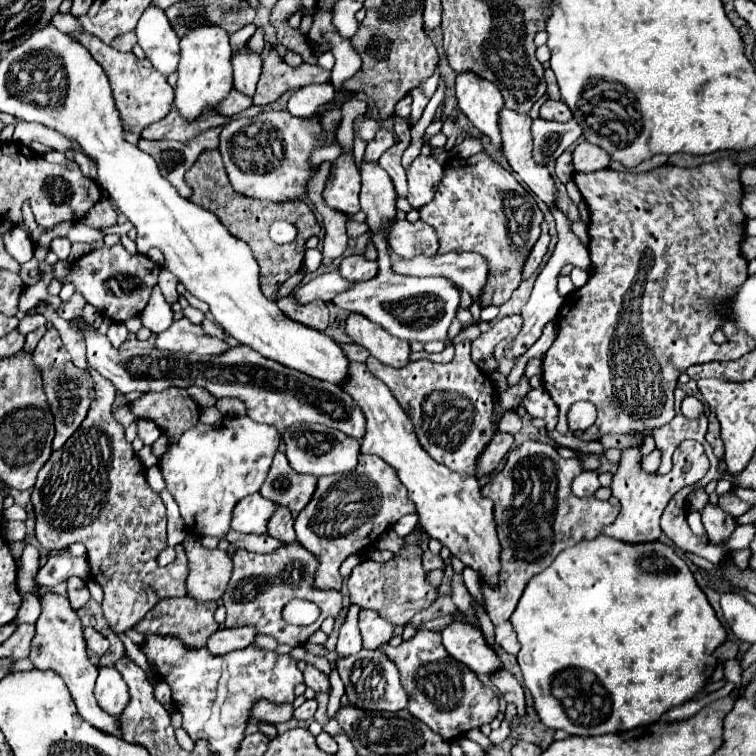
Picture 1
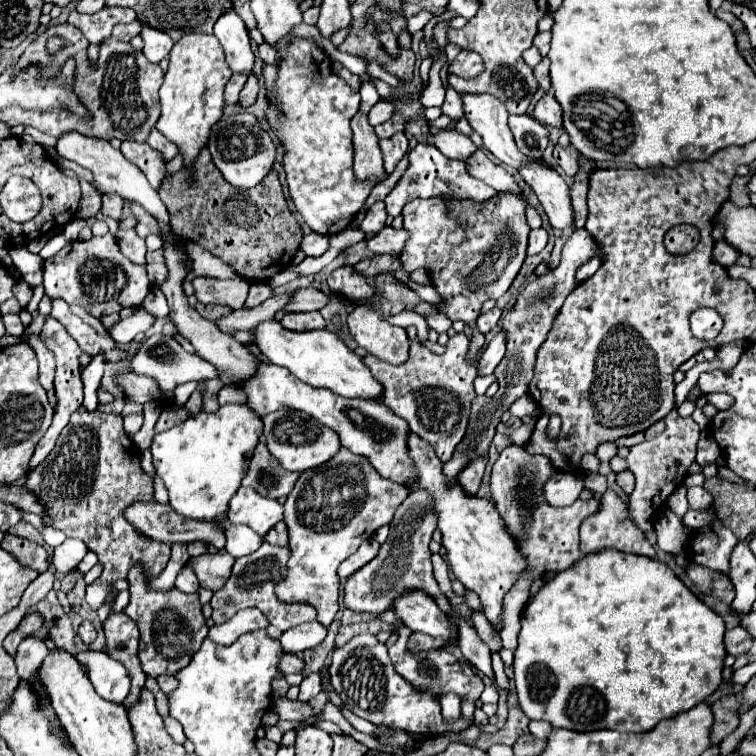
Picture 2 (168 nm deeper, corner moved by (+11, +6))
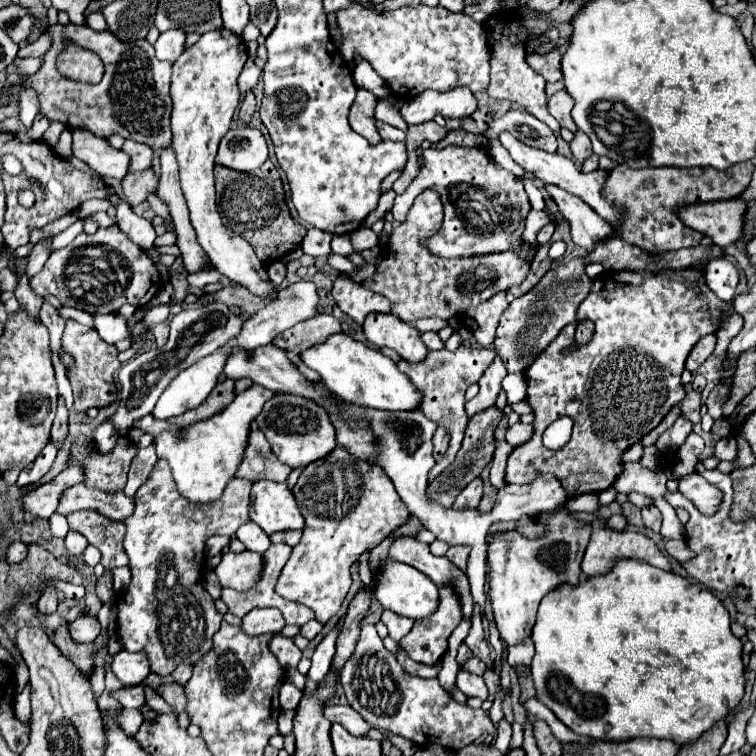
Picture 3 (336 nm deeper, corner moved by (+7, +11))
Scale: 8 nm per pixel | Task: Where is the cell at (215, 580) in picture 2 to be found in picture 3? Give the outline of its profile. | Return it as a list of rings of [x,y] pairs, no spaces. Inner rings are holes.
[[[226,552],[222,562],[216,568],[216,576],[222,586],[234,590],[246,590],[260,580],[260,572],[264,572],[264,558],[256,552]]]

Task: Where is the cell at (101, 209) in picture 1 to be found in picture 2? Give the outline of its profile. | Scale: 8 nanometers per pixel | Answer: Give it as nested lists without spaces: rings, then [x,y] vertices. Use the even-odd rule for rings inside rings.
[[[102,195],[100,215],[102,215],[102,217],[110,217],[110,219],[120,221],[122,205],[124,205],[124,199],[122,199],[122,197],[118,197],[118,195]]]

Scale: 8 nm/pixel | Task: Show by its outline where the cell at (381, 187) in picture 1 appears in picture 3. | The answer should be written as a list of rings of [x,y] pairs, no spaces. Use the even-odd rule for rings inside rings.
[[[358,88],[358,96],[350,108],[350,126],[372,144],[378,144],[382,140],[376,128],[376,120],[374,120],[376,102],[378,98],[372,92]]]

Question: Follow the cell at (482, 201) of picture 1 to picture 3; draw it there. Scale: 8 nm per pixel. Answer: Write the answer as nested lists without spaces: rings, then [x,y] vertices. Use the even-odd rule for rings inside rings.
[[[424,190],[420,196],[416,196],[406,222],[400,224],[400,228],[394,228],[390,234],[390,242],[388,248],[390,252],[386,252],[384,260],[376,266],[376,274],[368,280],[364,280],[364,288],[378,292],[382,296],[386,296],[390,300],[392,306],[392,314],[398,316],[400,320],[412,324],[420,318],[430,318],[430,316],[438,316],[438,318],[452,318],[472,306],[478,306],[482,302],[486,302],[488,298],[492,298],[496,292],[500,290],[508,290],[516,284],[520,284],[526,276],[530,266],[526,262],[522,262],[516,254],[512,252],[502,252],[496,254],[496,258],[438,258],[434,254],[430,254],[420,240],[432,236],[436,230],[440,230],[442,226],[442,202],[436,190]]]

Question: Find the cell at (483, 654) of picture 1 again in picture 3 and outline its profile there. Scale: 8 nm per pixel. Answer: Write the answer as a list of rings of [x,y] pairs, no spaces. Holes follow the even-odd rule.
[[[386,560],[386,564],[380,564],[378,574],[376,574],[376,584],[374,584],[374,598],[388,610],[412,618],[412,620],[424,620],[430,618],[436,612],[438,606],[438,588],[424,576],[420,570],[400,564],[394,560]]]

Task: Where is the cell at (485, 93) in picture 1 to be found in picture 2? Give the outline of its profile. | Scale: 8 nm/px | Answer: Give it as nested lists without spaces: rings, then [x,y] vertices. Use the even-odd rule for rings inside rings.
[[[462,93],[464,117],[470,127],[482,137],[484,147],[510,167],[518,167],[530,157],[524,157],[514,143],[514,137],[508,129],[508,111],[504,105],[486,93]]]

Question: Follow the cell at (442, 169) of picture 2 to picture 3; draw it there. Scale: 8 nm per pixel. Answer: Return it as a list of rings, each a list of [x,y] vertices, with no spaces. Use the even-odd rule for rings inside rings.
[[[446,146],[442,150],[428,148],[424,150],[426,164],[420,168],[418,176],[410,182],[404,194],[396,196],[392,214],[394,220],[404,222],[412,206],[412,200],[420,190],[434,188],[442,196],[444,204],[444,224],[436,236],[426,238],[426,248],[440,258],[458,258],[458,256],[482,256],[492,252],[516,252],[524,262],[534,260],[534,252],[522,242],[524,220],[532,210],[528,194],[516,176],[502,166],[498,166],[486,148],[464,148],[464,146]]]

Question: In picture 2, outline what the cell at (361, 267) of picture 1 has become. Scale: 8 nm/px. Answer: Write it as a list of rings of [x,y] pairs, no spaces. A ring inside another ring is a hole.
[[[344,265],[344,267],[338,267],[336,271],[332,271],[332,275],[328,277],[328,287],[336,293],[350,297],[352,301],[374,295],[372,287],[366,283],[366,275],[358,273],[352,265]]]

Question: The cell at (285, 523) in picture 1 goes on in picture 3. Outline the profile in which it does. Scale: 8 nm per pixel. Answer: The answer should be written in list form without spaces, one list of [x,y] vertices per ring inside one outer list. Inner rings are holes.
[[[290,530],[290,532],[276,532],[270,536],[272,542],[284,542],[284,544],[290,544],[290,546],[296,546],[302,538],[302,532],[300,530]]]

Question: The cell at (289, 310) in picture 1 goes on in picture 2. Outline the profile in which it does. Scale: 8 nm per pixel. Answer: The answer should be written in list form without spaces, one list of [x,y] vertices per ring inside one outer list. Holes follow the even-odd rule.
[[[318,311],[312,313],[284,313],[280,321],[286,329],[296,329],[296,331],[310,331],[310,329],[324,329],[326,321]]]

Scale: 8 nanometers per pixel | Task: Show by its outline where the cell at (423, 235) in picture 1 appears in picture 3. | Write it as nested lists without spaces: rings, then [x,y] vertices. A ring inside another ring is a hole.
[[[360,226],[358,230],[354,230],[354,232],[350,234],[350,242],[352,242],[352,246],[354,246],[356,252],[362,252],[362,250],[368,250],[368,248],[378,246],[380,238],[378,238],[378,234],[374,234],[370,228]]]

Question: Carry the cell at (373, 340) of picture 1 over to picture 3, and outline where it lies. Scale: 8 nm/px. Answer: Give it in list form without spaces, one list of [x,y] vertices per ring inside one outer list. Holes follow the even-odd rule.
[[[370,314],[362,328],[368,342],[378,348],[386,346],[396,350],[406,362],[420,362],[428,354],[420,332],[392,314]]]

